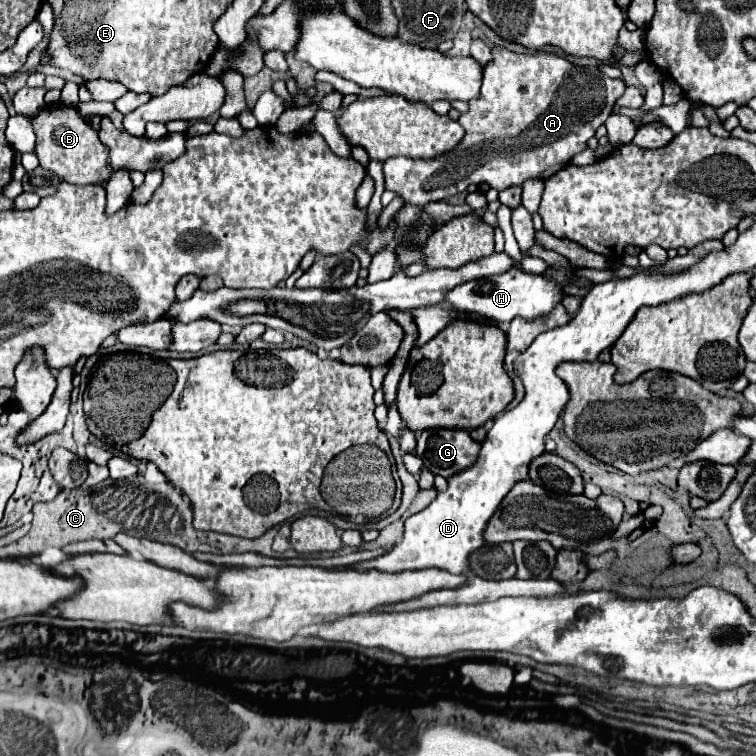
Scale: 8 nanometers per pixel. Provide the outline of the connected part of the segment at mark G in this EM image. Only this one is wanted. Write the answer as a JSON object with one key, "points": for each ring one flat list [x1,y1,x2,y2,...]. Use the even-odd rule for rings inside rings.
{"points":[[428,429,422,431,416,445,416,455,422,459,424,469,446,479,472,467,478,451,480,443,466,429]]}

